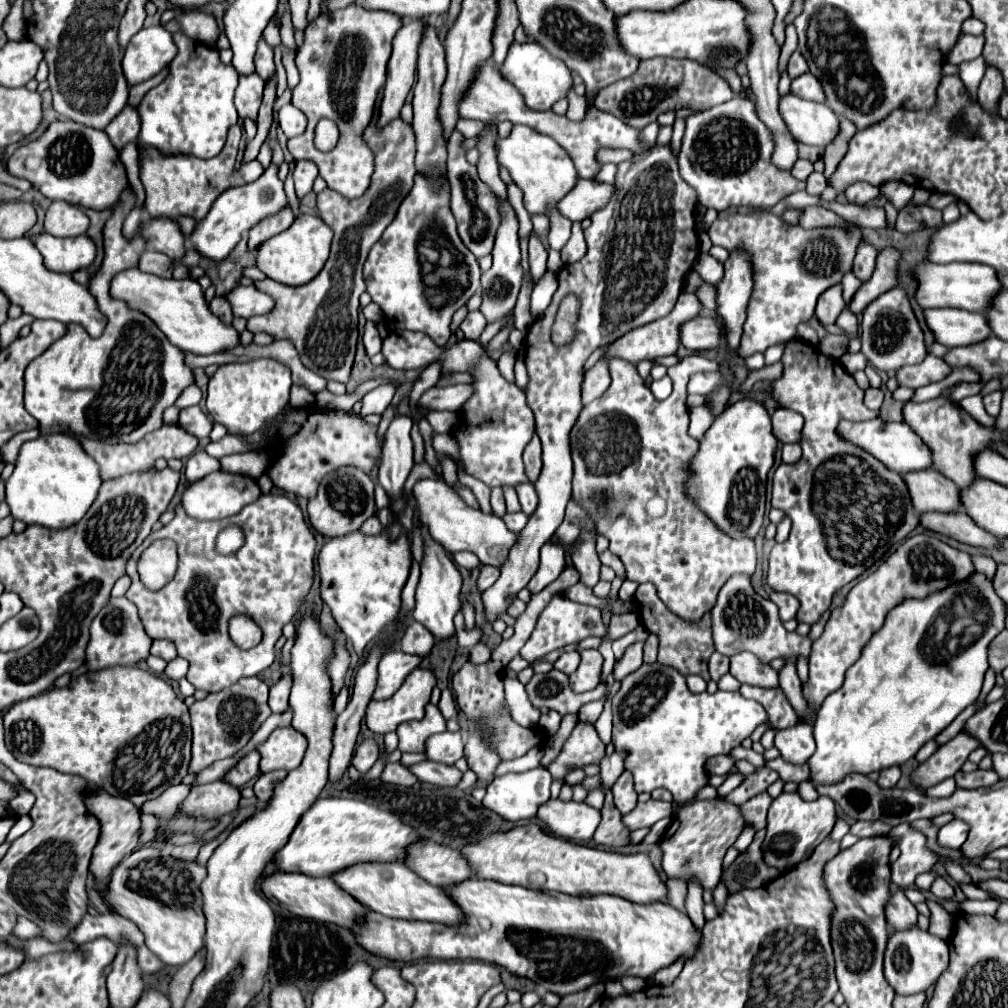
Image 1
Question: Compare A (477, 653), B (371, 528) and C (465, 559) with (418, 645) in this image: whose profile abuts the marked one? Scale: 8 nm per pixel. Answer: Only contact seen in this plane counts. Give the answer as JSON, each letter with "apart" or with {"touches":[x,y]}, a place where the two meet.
{"A":"apart","B":"apart","C":"apart"}

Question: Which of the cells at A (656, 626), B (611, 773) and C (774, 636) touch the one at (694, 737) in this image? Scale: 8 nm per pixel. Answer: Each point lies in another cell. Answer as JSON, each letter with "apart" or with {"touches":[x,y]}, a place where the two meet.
{"A":{"touches":[671,667]},"B":{"touches":[625,758]},"C":"apart"}

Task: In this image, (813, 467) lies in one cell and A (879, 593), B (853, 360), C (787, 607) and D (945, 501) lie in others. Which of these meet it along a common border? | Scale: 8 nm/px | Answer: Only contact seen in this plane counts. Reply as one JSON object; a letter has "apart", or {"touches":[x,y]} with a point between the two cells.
{"A":{"touches":[905,538]},"B":{"touches":[843,366]},"C":{"touches":[791,595]},"D":{"touches":[910,495]}}

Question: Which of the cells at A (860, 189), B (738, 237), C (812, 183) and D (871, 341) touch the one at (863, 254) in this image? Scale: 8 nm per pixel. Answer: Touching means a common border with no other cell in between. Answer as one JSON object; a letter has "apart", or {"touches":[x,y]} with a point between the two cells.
{"A":"apart","B":{"touches":[855,253]},"C":"apart","D":"apart"}

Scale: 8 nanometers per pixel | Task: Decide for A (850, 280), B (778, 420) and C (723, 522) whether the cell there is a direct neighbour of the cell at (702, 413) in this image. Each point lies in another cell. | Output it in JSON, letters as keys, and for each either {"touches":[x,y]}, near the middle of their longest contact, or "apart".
{"A":"apart","B":"apart","C":{"touches":[708,427]}}

